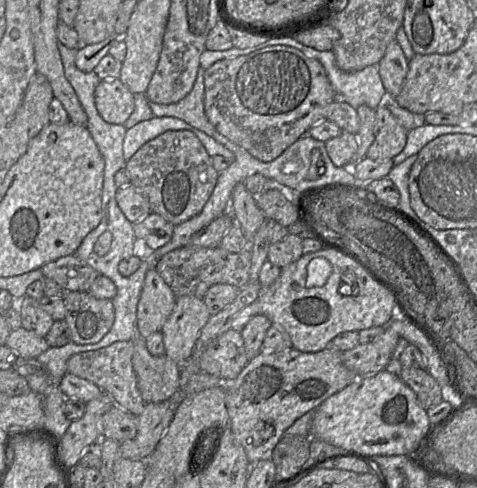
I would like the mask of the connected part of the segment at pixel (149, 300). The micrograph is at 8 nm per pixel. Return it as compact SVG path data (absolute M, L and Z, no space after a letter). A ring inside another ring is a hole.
M154 267L148 269L137 307L138 334L146 339L153 332L161 331L167 318L170 316L175 307L176 300L177 296L158 274L156 269Z

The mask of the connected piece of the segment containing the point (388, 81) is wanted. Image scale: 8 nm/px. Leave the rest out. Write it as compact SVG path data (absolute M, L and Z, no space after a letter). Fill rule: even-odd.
M391 41L384 56L378 63L379 75L387 93L395 97L401 91L408 72L409 61L405 57L399 43Z

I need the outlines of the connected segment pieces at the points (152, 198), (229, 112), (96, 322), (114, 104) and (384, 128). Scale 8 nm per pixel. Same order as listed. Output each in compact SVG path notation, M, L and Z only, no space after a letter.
M188 130L166 131L142 145L127 161L125 171L128 174L130 185L145 195L152 210L177 226L197 215L212 194L219 172L213 167L212 157L199 139Z
M284 45L217 61L204 72L208 120L220 134L263 162L275 160L313 125L327 119L328 108L338 98L317 59Z
M67 292L64 297L70 341L78 345L98 343L111 329L115 313L112 300L97 299L88 292Z
M119 78L101 80L95 89L95 105L106 122L123 125L134 111L134 94Z
M378 106L374 125L374 141L366 157L372 160L393 159L407 142L409 130L405 129L386 106Z

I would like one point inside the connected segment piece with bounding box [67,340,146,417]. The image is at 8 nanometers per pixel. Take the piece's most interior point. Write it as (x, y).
(110, 368)

